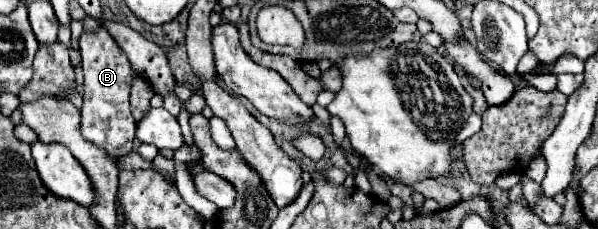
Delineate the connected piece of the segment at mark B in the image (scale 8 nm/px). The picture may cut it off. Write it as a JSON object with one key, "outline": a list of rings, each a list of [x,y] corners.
{"outline":[[[100,26],[98,30],[84,32],[80,36],[80,54],[82,54],[82,70],[84,70],[84,104],[82,104],[82,136],[100,146],[114,160],[132,152],[136,122],[130,114],[130,86],[128,74],[132,74],[132,66],[126,54],[116,46],[112,36]]]}

